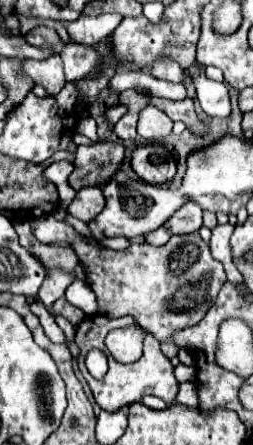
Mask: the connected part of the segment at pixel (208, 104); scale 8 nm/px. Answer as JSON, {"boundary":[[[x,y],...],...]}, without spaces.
{"boundary":[[[193,62],[187,68],[187,74],[191,76],[195,90],[197,90],[197,100],[201,108],[215,118],[227,118],[231,116],[231,104],[229,104],[229,92],[225,82],[215,82],[205,76],[205,72],[199,68],[197,62]]]}

